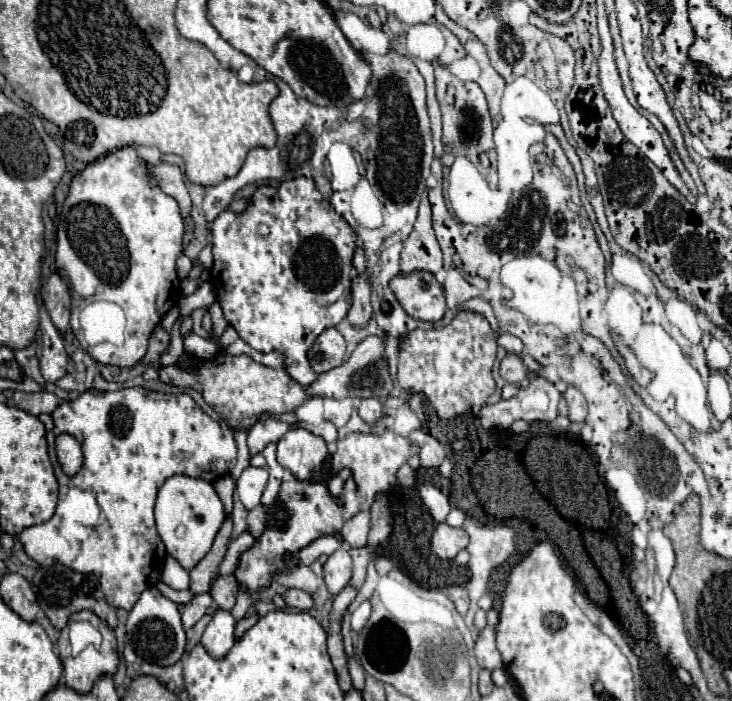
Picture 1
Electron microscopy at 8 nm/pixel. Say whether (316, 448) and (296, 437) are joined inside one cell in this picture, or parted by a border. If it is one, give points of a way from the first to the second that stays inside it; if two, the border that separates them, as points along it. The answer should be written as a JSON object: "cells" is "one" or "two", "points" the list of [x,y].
{"cells":"one","points":[[307,442]]}

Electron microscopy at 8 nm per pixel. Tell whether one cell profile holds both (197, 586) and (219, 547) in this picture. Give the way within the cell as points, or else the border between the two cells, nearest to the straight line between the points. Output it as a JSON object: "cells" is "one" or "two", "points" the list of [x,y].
{"cells":"one","points":[[208,567]]}

